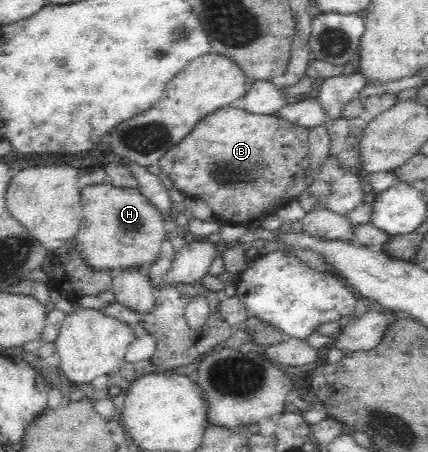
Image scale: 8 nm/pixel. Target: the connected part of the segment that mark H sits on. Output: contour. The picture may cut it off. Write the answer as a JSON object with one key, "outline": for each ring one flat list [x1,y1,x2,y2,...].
{"outline":[[108,179,91,183,79,195,83,221,74,238,81,257,93,268,151,264,166,239,161,210,135,187,116,187]]}

